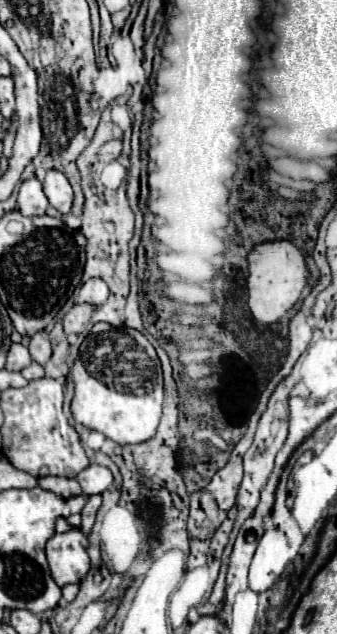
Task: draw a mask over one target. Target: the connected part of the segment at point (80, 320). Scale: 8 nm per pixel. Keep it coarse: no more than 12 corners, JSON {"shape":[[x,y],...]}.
{"shape":[[75,304],[63,316],[65,334],[77,334],[91,320],[93,306]]}

